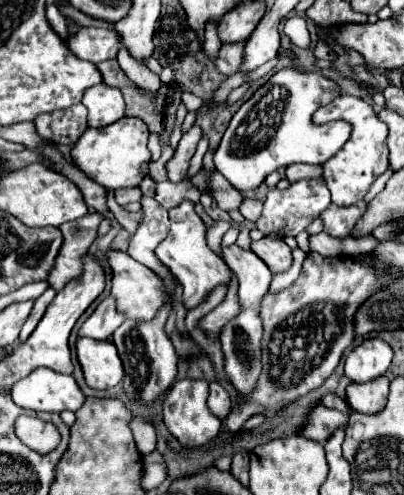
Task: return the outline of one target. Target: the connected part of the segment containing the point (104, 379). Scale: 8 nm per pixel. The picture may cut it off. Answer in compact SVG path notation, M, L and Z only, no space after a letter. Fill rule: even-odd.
M82 337L78 339L76 349L86 383L92 389L110 389L124 379L124 365L112 341Z

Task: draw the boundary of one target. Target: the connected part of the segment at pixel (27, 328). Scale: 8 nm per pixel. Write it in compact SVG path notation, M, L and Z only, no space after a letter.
M46 289L38 299L36 299L36 303L34 303L34 311L30 313L30 317L26 319L26 323L24 323L24 327L22 327L22 335L20 335L20 341L26 341L30 335L32 335L32 331L36 329L36 325L40 323L40 319L44 317L44 313L46 313L46 309L48 309L48 305L52 303L52 299L56 297L56 289Z

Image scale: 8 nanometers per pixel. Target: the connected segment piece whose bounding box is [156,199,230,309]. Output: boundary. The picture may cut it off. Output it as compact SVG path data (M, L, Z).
M184 199L180 205L172 207L168 211L170 225L170 233L168 237L158 245L158 259L172 271L172 275L178 279L178 283L182 285L182 299L186 309L194 309L196 305L200 305L204 301L204 297L220 283L228 283L230 279L230 269L226 267L226 263L214 255L208 245L206 245L206 229L202 219L198 217L198 213L194 211L194 203Z

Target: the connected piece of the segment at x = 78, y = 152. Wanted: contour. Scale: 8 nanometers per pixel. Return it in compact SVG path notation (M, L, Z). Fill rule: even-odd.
M122 117L116 123L98 129L88 127L72 147L72 161L80 171L84 171L104 189L114 191L118 187L138 187L142 177L148 173L150 163L150 151L146 147L148 135L150 131L146 123L136 117Z

